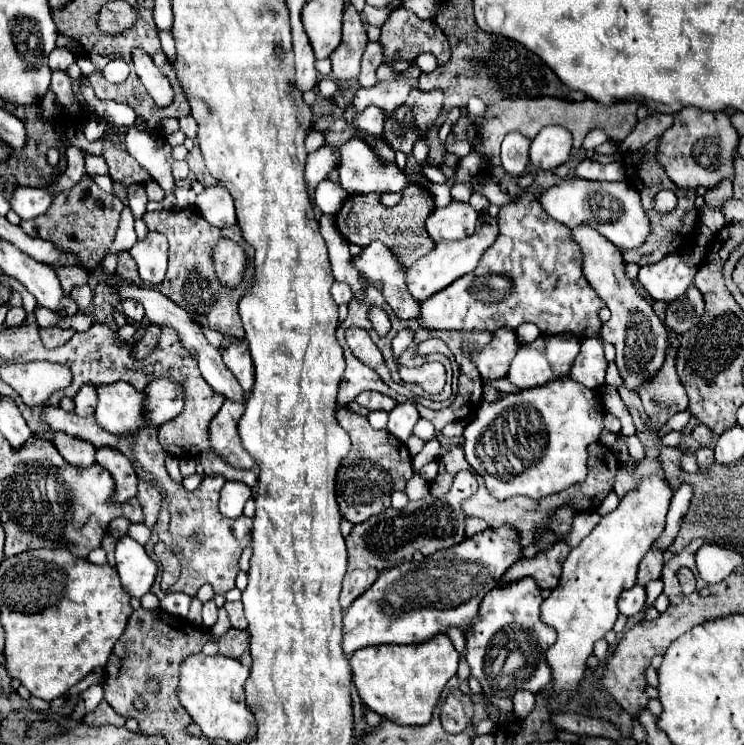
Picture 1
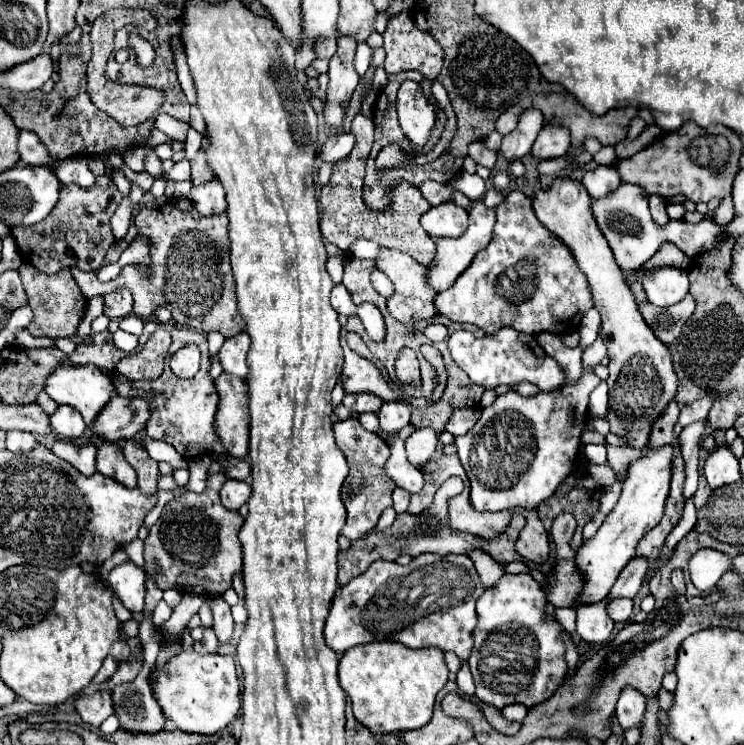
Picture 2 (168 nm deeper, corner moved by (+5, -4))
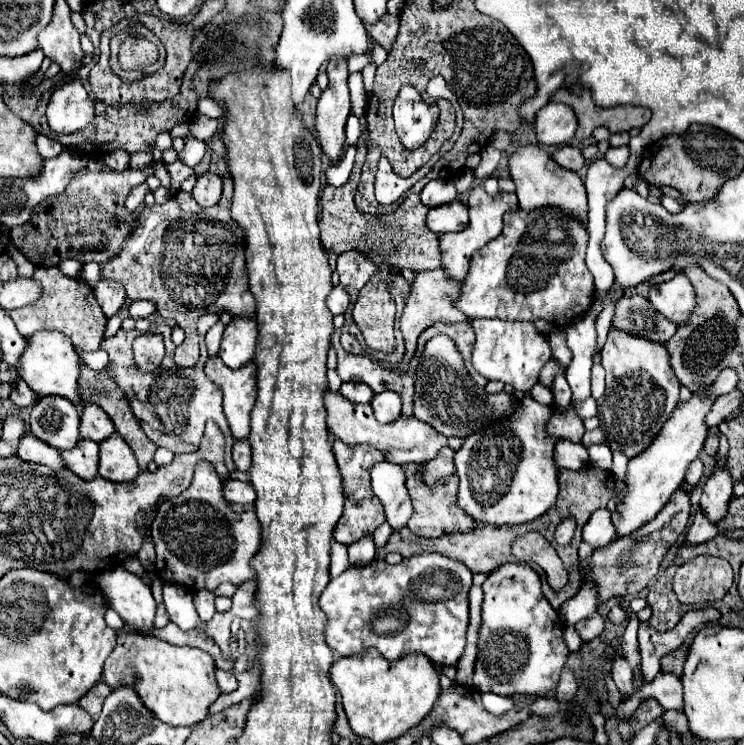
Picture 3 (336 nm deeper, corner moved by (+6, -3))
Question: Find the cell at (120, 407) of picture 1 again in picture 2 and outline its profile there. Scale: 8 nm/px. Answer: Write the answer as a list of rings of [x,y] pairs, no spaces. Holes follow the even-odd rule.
[[[63,363],[61,367],[55,369],[55,373],[47,379],[45,383],[45,393],[55,399],[59,405],[71,405],[75,407],[87,425],[91,425],[97,419],[97,413],[101,413],[101,409],[105,409],[105,405],[109,403],[109,399],[117,393],[115,385],[111,381],[111,377],[107,373],[103,373],[99,367],[95,365],[85,365],[85,367],[75,367],[71,363]]]

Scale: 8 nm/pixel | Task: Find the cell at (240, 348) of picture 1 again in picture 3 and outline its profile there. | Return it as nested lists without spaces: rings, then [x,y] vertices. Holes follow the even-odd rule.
[[[232,318],[232,322],[226,326],[220,346],[220,358],[224,364],[236,370],[250,362],[254,358],[256,336],[258,330],[254,318]]]

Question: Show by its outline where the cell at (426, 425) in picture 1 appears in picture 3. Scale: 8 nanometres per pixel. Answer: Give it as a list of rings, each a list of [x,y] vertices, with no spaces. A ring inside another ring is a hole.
[[[330,388],[326,390],[324,398],[326,414],[328,414],[328,432],[330,432],[330,442],[342,440],[348,446],[356,444],[366,444],[378,448],[388,462],[392,464],[408,464],[408,462],[428,462],[434,459],[441,448],[448,444],[448,438],[430,428],[429,424],[424,424],[412,416],[400,416],[398,420],[390,424],[380,424],[374,414],[370,404],[352,404],[350,400],[344,400],[338,392],[332,392]]]

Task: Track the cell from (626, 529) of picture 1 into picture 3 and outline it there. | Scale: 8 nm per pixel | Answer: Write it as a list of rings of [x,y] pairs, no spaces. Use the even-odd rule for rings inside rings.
[[[700,386],[698,390],[692,392],[690,400],[678,404],[672,416],[662,426],[656,440],[640,456],[628,462],[628,496],[612,512],[612,520],[614,526],[618,528],[620,538],[632,534],[644,522],[650,522],[666,506],[666,502],[678,490],[678,486],[684,482],[688,466],[698,458],[702,444],[708,438],[710,428],[706,426],[704,418],[714,404],[714,398],[708,396],[708,388],[710,386]]]

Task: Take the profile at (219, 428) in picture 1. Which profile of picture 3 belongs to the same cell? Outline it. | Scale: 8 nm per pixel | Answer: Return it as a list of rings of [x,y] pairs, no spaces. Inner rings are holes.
[[[210,356],[204,370],[224,392],[224,414],[232,436],[236,440],[248,440],[250,412],[256,400],[256,364],[248,362],[244,368],[230,370],[220,356]]]

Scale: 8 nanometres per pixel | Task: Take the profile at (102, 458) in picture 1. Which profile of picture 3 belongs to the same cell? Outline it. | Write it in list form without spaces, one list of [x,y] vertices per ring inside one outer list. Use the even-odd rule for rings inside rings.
[[[118,432],[100,442],[100,476],[112,482],[132,482],[140,468],[132,448],[122,440]]]

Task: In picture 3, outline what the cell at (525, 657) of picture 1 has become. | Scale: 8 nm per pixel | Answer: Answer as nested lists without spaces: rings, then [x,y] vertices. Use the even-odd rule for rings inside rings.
[[[502,564],[488,574],[488,578],[482,584],[482,590],[484,590],[484,604],[482,604],[482,628],[478,640],[474,688],[480,692],[494,692],[500,696],[512,696],[520,692],[554,698],[556,684],[570,650],[566,648],[562,636],[564,622],[544,598],[538,574],[528,564]]]

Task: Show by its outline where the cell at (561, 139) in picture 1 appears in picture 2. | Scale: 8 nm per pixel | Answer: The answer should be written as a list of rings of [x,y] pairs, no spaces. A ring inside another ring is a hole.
[[[543,127],[533,143],[533,157],[537,159],[559,159],[569,149],[569,133],[561,127]]]

